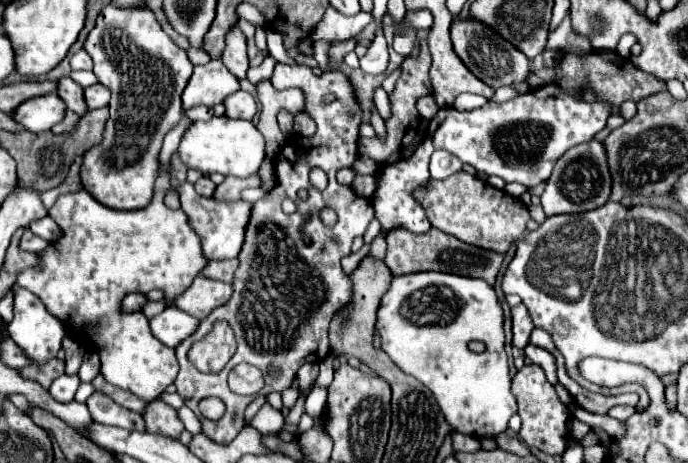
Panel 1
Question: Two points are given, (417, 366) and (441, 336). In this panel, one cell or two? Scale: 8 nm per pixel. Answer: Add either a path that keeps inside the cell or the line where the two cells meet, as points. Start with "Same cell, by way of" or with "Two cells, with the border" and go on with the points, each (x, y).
Same cell, by way of (429, 351)

